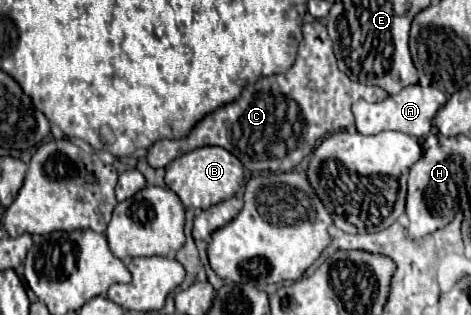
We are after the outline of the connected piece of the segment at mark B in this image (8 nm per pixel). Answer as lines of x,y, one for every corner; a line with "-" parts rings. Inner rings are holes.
204,146
182,154
166,166
166,186
178,194
182,204
190,210
210,208
222,200
232,198
244,184
244,168
240,160
220,146

